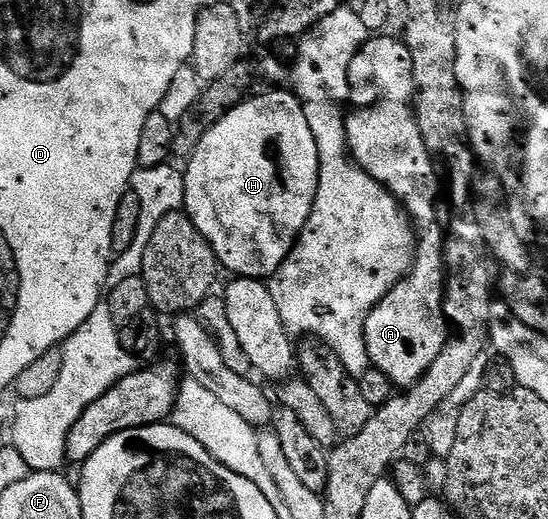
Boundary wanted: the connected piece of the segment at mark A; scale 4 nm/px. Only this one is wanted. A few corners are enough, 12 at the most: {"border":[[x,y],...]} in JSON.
{"border":[[399,36],[350,63],[353,161],[404,206],[416,259],[372,308],[371,368],[413,385],[444,319],[442,181]]}

